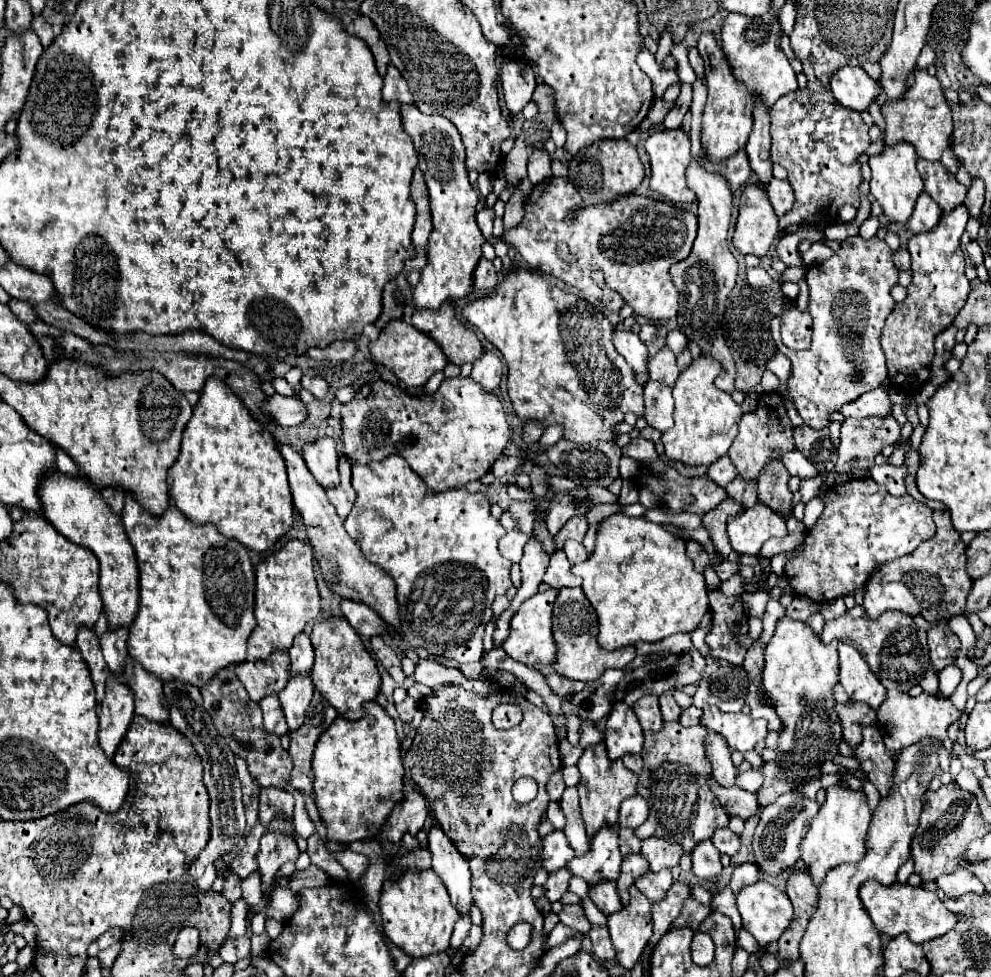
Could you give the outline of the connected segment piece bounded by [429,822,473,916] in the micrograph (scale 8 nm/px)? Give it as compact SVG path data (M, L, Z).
M433 822L433 828L429 832L429 850L433 854L433 870L447 886L447 892L451 896L453 906L459 910L459 914L469 914L473 896L471 896L471 874L465 858L457 852L451 838L439 830L437 822Z

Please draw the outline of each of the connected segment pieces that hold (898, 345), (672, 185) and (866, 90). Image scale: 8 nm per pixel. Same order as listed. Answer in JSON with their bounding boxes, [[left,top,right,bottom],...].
[[881,204,971,392],[645,128,695,204],[831,66,879,112]]

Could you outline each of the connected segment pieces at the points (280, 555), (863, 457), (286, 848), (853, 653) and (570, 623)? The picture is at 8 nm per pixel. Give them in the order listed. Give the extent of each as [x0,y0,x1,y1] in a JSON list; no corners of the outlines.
[[247,538,319,660],[835,414,901,474],[257,832,299,892],[839,642,885,710],[553,586,635,682]]

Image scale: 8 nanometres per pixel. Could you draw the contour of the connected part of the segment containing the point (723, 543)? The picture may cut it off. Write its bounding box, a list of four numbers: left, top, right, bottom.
[703,498,741,562]

